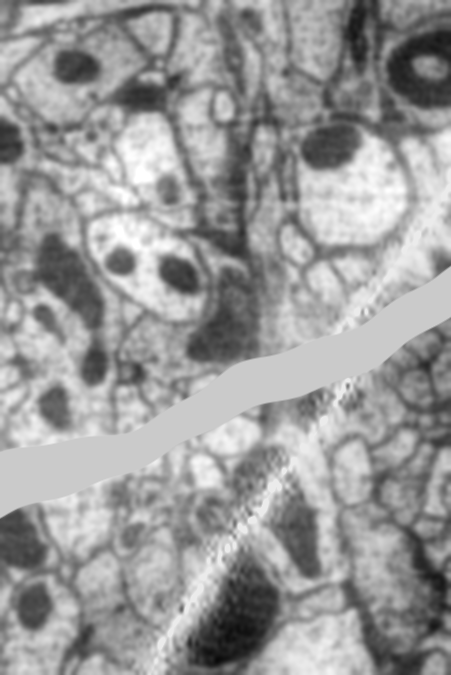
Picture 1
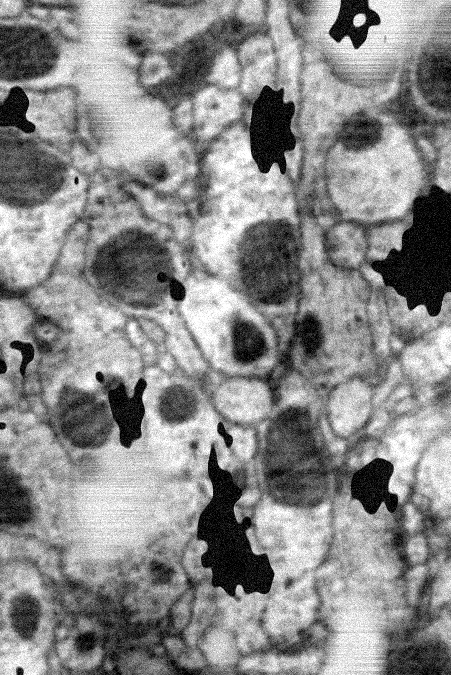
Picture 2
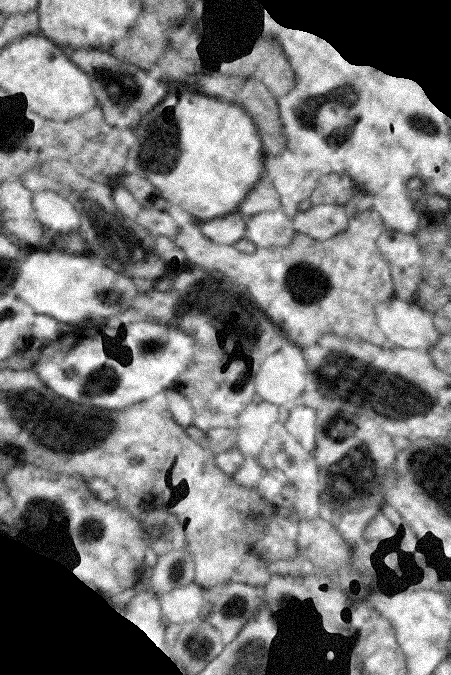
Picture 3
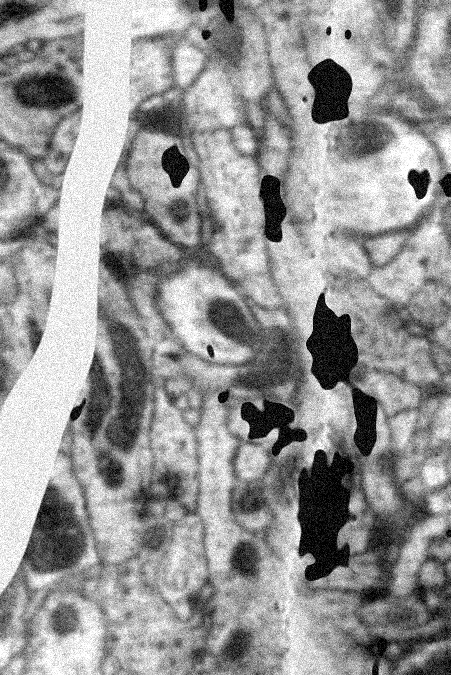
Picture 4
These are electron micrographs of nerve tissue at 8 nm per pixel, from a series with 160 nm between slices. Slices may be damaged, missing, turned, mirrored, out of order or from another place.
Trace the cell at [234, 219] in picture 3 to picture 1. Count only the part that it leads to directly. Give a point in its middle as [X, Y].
[294, 244]

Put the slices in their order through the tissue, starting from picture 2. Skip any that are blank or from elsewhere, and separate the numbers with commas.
2, 4, 1, 3

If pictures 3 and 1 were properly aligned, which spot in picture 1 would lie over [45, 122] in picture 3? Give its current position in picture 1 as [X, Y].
[283, 46]

